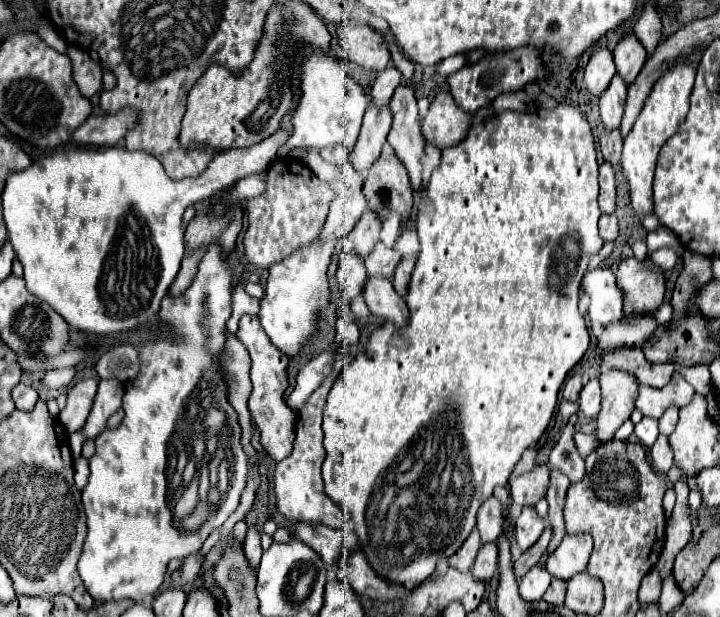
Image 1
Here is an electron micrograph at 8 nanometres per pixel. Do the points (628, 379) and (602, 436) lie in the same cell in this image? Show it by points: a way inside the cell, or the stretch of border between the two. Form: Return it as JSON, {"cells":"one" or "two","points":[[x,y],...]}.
{"cells":"one","points":[[614,408]]}

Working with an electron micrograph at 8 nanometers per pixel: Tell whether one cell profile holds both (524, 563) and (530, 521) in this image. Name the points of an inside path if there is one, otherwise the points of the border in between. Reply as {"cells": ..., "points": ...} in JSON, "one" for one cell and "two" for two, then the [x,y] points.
{"cells":"two","points":[[522,553],[526,552],[526,550],[529,550],[540,539],[540,536],[542,536],[544,530],[548,526]]}

